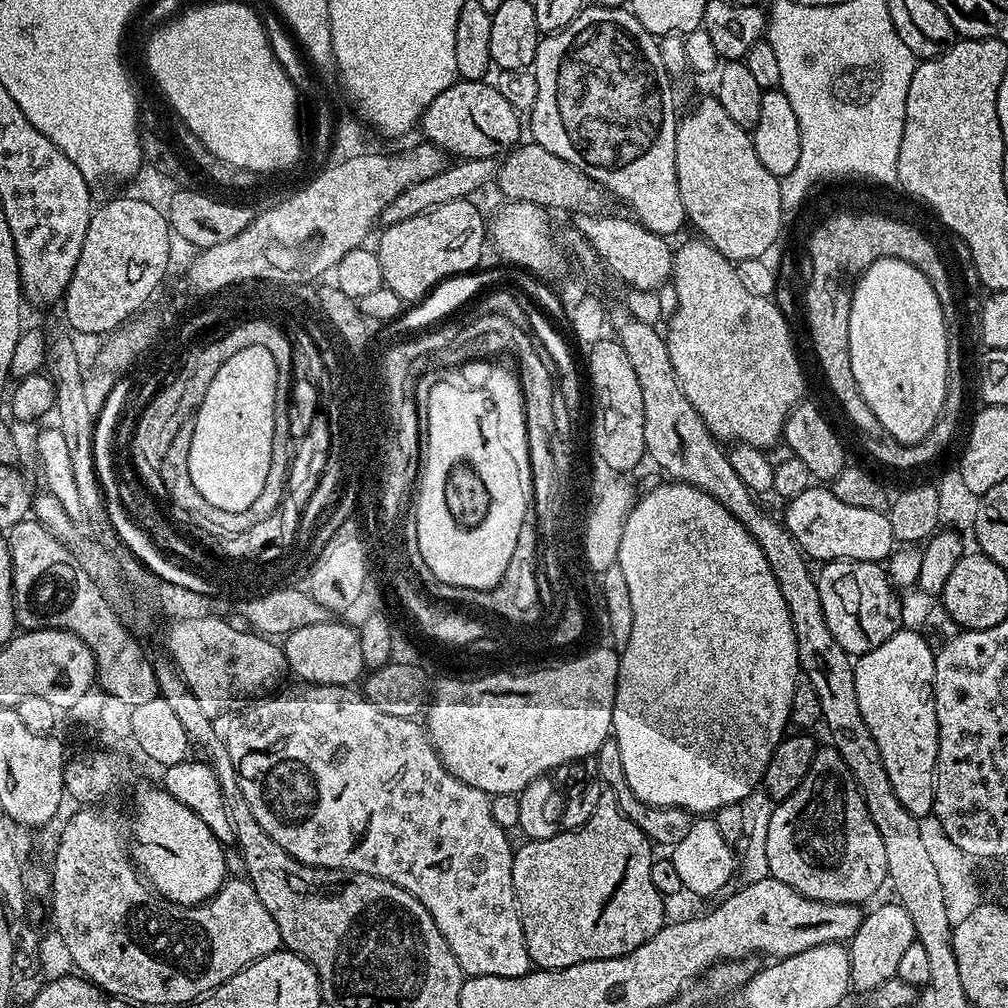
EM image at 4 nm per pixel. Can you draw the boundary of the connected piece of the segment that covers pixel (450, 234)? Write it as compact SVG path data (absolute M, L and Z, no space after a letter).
M471 199L446 202L406 222L381 231L380 241L374 244L378 262L382 264L384 288L403 302L419 302L440 283L451 276L471 273L477 267L486 248L486 220Z

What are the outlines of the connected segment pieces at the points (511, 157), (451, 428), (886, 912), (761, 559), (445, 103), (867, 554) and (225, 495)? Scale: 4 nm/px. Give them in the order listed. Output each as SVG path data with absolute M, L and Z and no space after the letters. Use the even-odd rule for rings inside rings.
M521 143L513 147L503 160L495 173L494 181L496 180L501 194L505 196L503 198L505 201L539 204L545 210L553 210L552 208L584 210L595 205L592 203L602 196L601 189L593 184L587 171L570 166L568 162L558 158L556 154L550 154L550 150L546 150L538 143Z
M439 378L432 380L432 389L428 392L428 428L426 424L426 439L422 444L422 467L418 473L418 487L415 491L415 504L417 512L417 536L418 548L421 551L425 566L430 570L432 580L441 580L455 588L473 588L479 592L485 592L488 588L498 586L498 582L506 574L506 566L510 566L510 554L514 554L514 545L518 543L518 530L522 530L522 522L526 518L526 510L533 507L532 499L532 467L530 466L530 454L528 453L528 431L526 430L526 418L524 417L524 394L520 390L519 379L512 383L512 408L508 412L506 406L496 408L496 402L488 388L460 388L441 382Z
M891 903L874 909L872 913L869 911L850 941L851 987L855 991L857 988L861 994L870 993L876 987L882 986L887 979L895 977L898 961L906 951L906 946L910 946L916 940L914 922L910 922L910 914L906 914L906 910L901 908L899 903Z
M667 483L650 489L641 500L639 497L633 503L622 530L622 542L618 546L616 564L622 570L622 578L626 578L626 587L630 590L634 626L620 652L612 731L618 742L618 754L622 758L626 782L637 798L653 804L655 808L685 808L693 814L714 814L722 806L740 804L761 787L766 766L786 735L784 727L790 724L794 686L801 672L798 646L786 598L782 598L774 570L770 570L770 562L766 562L766 554L762 554L762 546L758 546L750 530L746 530L746 526L742 526L742 522L738 522L738 518L734 518L734 514L730 514L730 510L710 494L698 490L692 484Z
M457 79L426 109L422 117L422 129L429 141L444 149L453 157L473 160L491 160L507 153L521 143L521 113L517 112L491 83L484 80Z
M813 486L802 490L802 494L787 501L786 507L788 509L784 512L784 518L782 516L782 524L795 538L796 545L800 547L805 557L813 561L816 559L816 562L830 560L884 562L894 551L894 537L887 515L878 510L862 510L862 506L849 506L839 498L834 498L831 487Z
M248 346L228 358L214 374L210 390L196 412L188 466L199 494L219 510L244 514L259 498L272 472L272 443L276 437L274 410L278 366L263 346Z

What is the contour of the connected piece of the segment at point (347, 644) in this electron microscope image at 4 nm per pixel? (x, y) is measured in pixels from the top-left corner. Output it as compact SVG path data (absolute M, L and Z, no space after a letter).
M311 624L302 626L298 630L288 633L282 644L284 657L288 660L288 668L296 671L301 681L310 684L338 684L341 686L352 686L361 679L365 671L364 659L362 658L362 646L360 638L355 627L347 628L344 624Z

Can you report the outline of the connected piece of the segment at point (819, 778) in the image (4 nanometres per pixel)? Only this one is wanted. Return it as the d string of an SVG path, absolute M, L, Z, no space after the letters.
M817 747L810 770L806 770L806 778L802 778L798 790L773 807L766 830L766 859L771 879L798 890L811 900L860 906L863 900L870 899L886 884L888 863L886 846L882 846L882 834L878 834L878 826L874 826L870 810L866 810L864 795L836 748Z

